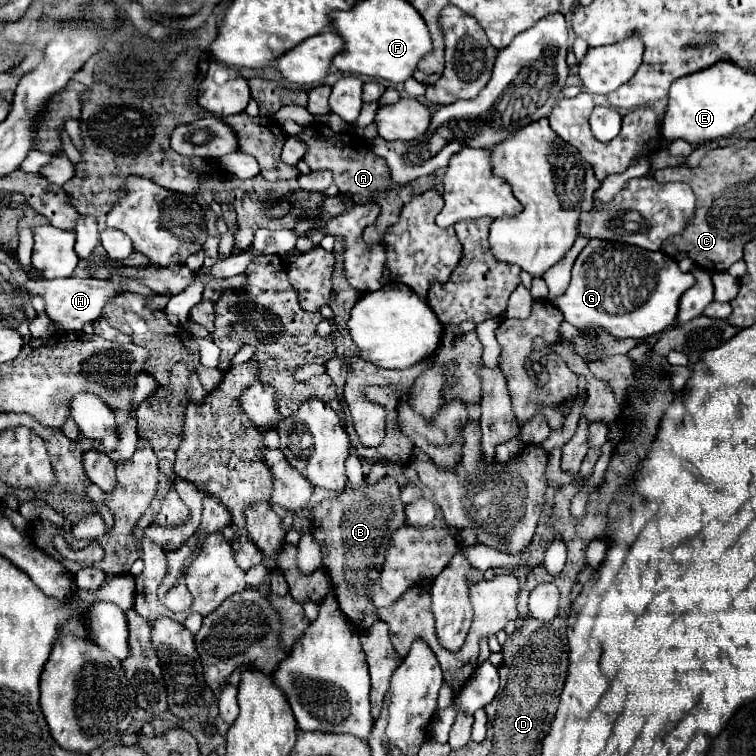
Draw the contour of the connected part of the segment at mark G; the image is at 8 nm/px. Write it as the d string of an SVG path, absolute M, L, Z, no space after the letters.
M590 240L586 248L578 254L574 268L572 268L572 280L568 290L556 298L556 308L562 308L566 322L572 326L586 330L586 328L602 328L610 332L614 338L648 338L654 336L668 326L674 324L676 312L678 312L678 300L684 290L692 288L696 284L696 278L690 272L680 272L674 258L662 254L662 252L648 252L638 246L620 244L620 242L606 242L606 240Z

